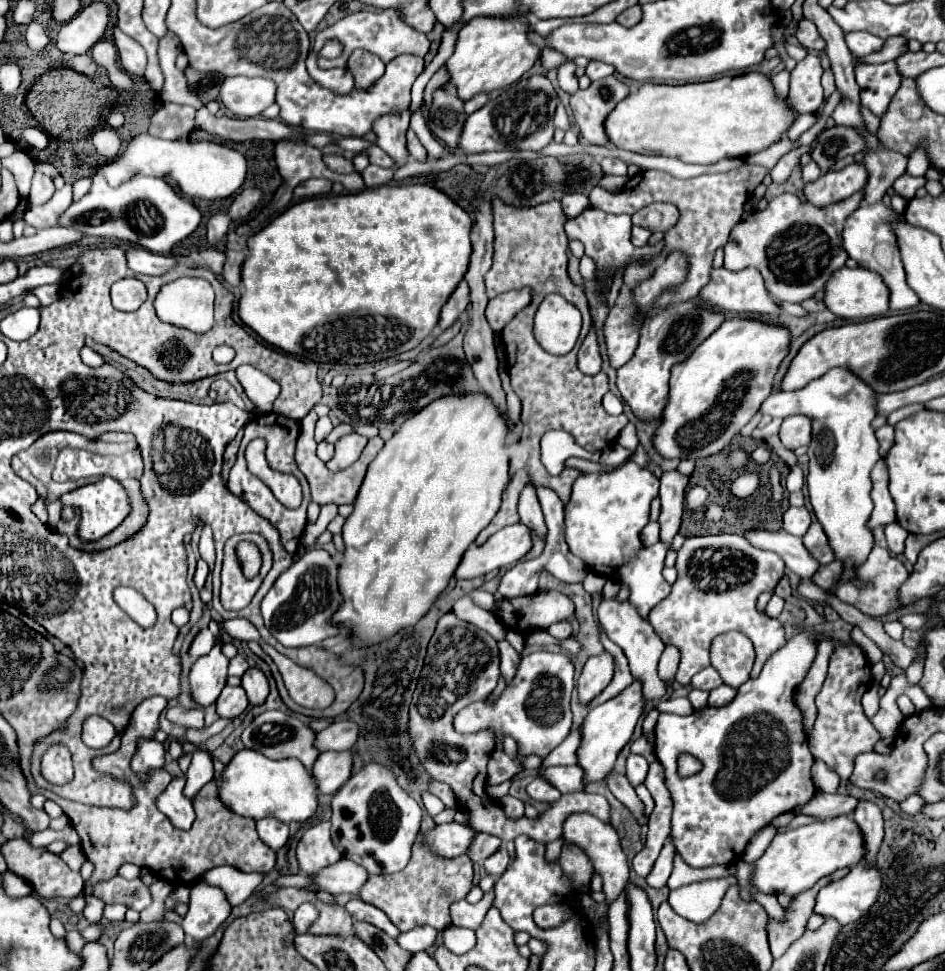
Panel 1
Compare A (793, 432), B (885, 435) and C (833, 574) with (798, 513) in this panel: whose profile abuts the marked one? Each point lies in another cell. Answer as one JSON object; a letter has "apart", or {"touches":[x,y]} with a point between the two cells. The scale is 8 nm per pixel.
{"A":"apart","B":"apart","C":"apart"}

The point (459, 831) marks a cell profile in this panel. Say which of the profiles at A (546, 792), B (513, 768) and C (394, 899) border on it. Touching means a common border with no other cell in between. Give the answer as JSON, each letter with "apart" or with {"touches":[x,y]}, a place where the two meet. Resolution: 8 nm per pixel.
{"A":"apart","B":"apart","C":{"touches":[436,853]}}

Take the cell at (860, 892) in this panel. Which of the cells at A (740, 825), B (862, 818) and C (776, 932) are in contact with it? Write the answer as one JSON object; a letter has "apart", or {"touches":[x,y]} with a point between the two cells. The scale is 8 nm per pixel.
{"A":"apart","B":{"touches":[867,864]},"C":{"touches":[825,886]}}

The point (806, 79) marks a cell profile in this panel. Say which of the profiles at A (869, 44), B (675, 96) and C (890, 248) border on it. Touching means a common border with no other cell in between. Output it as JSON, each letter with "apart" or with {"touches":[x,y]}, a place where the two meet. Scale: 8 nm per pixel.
{"A":"apart","B":{"touches":[791,105]},"C":"apart"}

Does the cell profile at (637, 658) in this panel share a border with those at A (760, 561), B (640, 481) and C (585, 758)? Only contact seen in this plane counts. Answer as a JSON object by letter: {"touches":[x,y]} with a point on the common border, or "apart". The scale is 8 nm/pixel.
{"A":{"touches":[656,632]},"B":{"touches":[636,609]},"C":{"touches":[641,685]}}

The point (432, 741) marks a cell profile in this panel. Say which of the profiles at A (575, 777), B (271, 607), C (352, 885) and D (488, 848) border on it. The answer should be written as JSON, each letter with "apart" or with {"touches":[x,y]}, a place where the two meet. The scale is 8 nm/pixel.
{"A":{"touches":[574,791]},"B":"apart","C":"apart","D":{"touches":[493,835]}}

